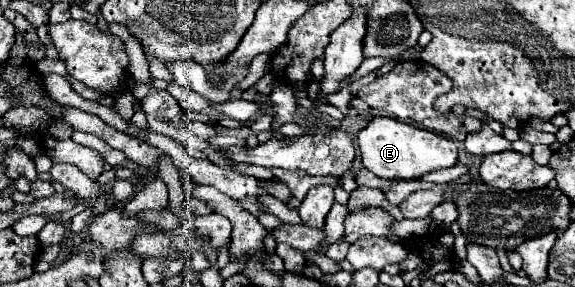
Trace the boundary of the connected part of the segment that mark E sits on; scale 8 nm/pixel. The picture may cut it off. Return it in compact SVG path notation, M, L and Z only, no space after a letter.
M373 118L369 126L359 132L359 150L361 150L363 166L373 174L377 174L379 178L387 178L387 180L393 178L417 180L429 172L451 168L457 162L457 146L453 140L393 118Z

